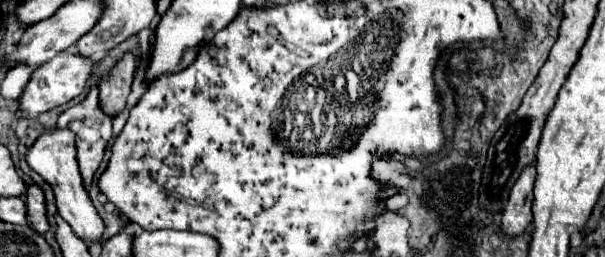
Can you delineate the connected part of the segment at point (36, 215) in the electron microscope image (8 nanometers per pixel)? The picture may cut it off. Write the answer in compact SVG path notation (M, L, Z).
M30 185L26 191L24 199L28 207L28 225L30 229L44 233L48 229L48 219L46 219L46 205L44 205L44 193L38 185Z

